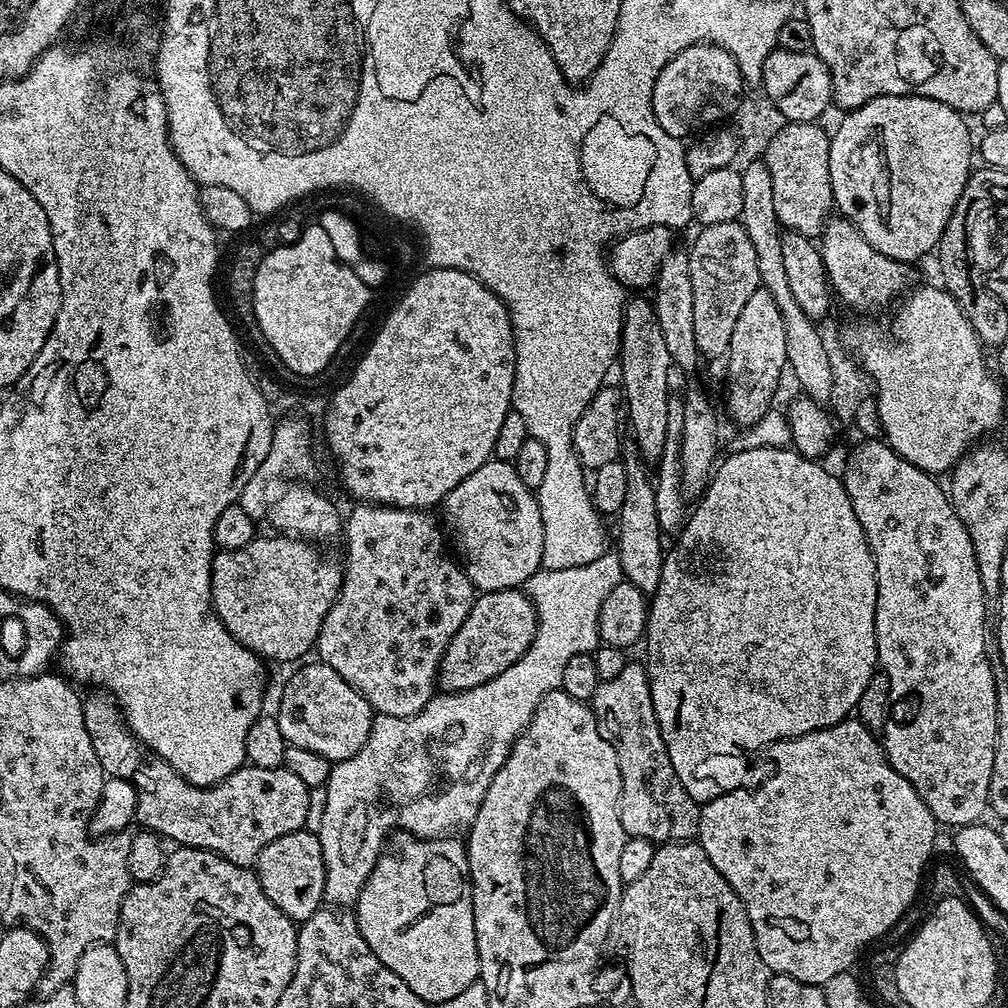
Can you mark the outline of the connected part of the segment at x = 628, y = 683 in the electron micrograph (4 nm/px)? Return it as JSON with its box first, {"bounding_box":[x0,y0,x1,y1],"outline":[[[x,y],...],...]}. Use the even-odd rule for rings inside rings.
{"bounding_box":[590,662,701,846],"outline":[[[629,662],[615,678],[601,680],[594,690],[590,707],[598,734],[614,746],[618,770],[622,774],[620,817],[624,835],[646,838],[657,846],[673,842],[692,842],[700,834],[701,805],[691,800],[674,774],[674,762],[666,750],[643,663]]]}

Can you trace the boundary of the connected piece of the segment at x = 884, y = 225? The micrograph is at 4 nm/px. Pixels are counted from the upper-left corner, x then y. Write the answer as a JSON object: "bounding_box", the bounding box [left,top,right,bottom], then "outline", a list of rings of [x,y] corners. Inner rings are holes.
{"bounding_box":[830,96,974,262],"outline":[[[879,96],[866,102],[861,108],[851,109],[845,116],[848,117],[837,126],[836,133],[833,131],[830,136],[830,182],[832,183],[832,199],[838,212],[840,208],[839,215],[843,219],[849,220],[866,238],[866,242],[870,242],[870,246],[874,246],[874,250],[886,254],[886,258],[913,262],[912,260],[918,259],[919,256],[926,255],[931,248],[933,251],[939,245],[942,234],[946,230],[946,222],[950,222],[950,214],[974,168],[974,163],[972,164],[974,140],[972,144],[968,124],[964,121],[967,119],[950,106],[925,96]]]}

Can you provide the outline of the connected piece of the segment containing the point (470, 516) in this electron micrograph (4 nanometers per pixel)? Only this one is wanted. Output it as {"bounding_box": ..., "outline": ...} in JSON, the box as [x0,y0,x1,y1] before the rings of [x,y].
{"bounding_box":[442,459,542,592],"outline":[[[492,459],[458,484],[442,502],[452,538],[460,554],[461,565],[477,591],[497,592],[500,589],[521,587],[541,567],[542,534],[541,510],[535,493],[518,477],[509,461]]]}

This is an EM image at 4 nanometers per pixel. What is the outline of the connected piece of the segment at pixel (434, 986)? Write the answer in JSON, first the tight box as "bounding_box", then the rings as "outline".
{"bounding_box":[354,830,480,1006],"outline":[[[403,830],[389,835],[354,905],[358,930],[362,938],[366,938],[366,946],[370,946],[382,966],[394,970],[394,974],[398,974],[398,978],[429,1006],[446,1002],[446,998],[454,998],[454,994],[462,994],[480,974],[468,849],[463,839],[452,839],[456,838],[426,840]]]}

